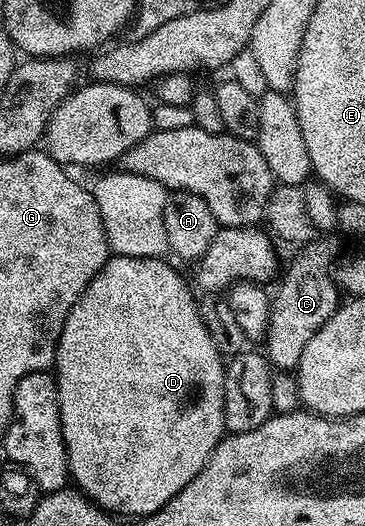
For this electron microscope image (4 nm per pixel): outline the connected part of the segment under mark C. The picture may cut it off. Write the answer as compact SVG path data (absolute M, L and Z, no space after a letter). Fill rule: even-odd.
M316 240L300 250L303 251L292 260L279 291L274 291L271 300L265 357L279 372L291 372L298 367L301 352L305 352L305 344L309 344L313 332L317 332L317 328L321 328L321 324L325 324L325 320L329 320L341 305L341 291L333 277L334 248L327 240Z

